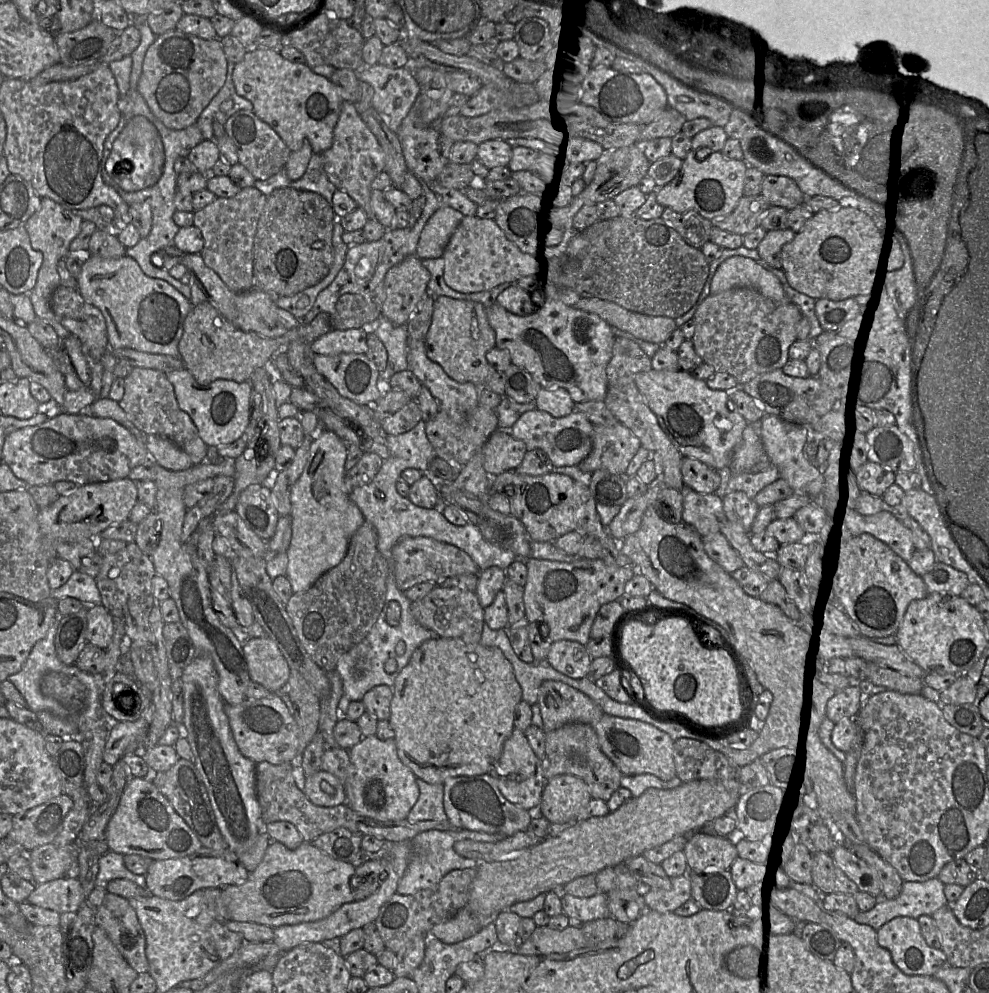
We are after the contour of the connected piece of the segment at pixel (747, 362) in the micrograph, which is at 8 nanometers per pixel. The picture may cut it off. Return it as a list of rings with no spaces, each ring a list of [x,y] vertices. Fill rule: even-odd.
[[[735,287],[715,295],[709,294],[693,316],[695,332],[692,338],[696,353],[716,372],[726,372],[738,382],[738,386],[754,377],[781,369],[789,360],[788,350],[797,339],[797,324],[802,314],[793,303],[781,303],[763,296],[749,287]]]

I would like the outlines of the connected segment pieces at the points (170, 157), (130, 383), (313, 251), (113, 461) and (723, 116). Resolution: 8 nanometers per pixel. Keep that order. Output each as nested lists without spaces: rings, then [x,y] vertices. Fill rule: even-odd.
[[[147,24],[140,25],[138,29],[141,35],[140,43],[131,54],[132,69],[129,79],[129,90],[126,95],[133,102],[133,109],[128,114],[121,115],[118,126],[106,138],[103,149],[102,169],[105,168],[113,180],[113,188],[128,205],[147,203],[152,213],[150,233],[148,236],[141,238],[135,246],[126,248],[125,254],[139,264],[145,275],[168,282],[190,300],[190,286],[173,278],[167,270],[160,270],[155,267],[151,259],[154,253],[164,251],[163,249],[167,247],[175,246],[174,238],[180,228],[173,220],[173,214],[176,211],[174,197],[177,191],[177,174],[174,170],[174,163],[179,157],[187,157],[189,152],[204,139],[215,139],[212,127],[215,120],[224,126],[227,120],[236,112],[240,110],[253,111],[253,104],[236,93],[232,79],[235,64],[227,61],[225,83],[202,111],[196,123],[180,130],[167,128],[152,114],[145,99],[137,90],[145,54],[156,39],[156,35]],[[227,99],[233,101],[233,107],[227,112],[221,111],[220,105]]]
[[[133,368],[125,378],[124,395],[118,404],[127,418],[144,434],[169,439],[189,455],[194,465],[205,462],[208,446],[200,438],[189,415],[179,408],[174,387],[164,372],[147,368]]]
[[[285,187],[267,195],[253,244],[254,288],[273,297],[292,296],[325,278],[334,261],[332,237],[335,219],[332,204],[316,192]]]
[[[62,411],[40,425],[25,427],[10,433],[5,439],[2,451],[2,462],[7,464],[11,468],[17,478],[27,482],[29,486],[53,485],[54,483],[59,481],[73,482],[78,486],[82,486],[87,484],[124,479],[128,477],[133,468],[143,464],[144,462],[147,462],[149,458],[150,454],[146,449],[145,444],[143,444],[142,441],[139,442],[133,434],[131,434],[125,427],[120,425],[115,420],[111,418],[99,418],[93,416],[84,416],[80,414],[71,415]]]
[[[671,77],[663,87],[669,108],[681,113],[686,120],[706,118],[713,126],[724,127],[731,116],[733,106],[721,98],[688,87]]]

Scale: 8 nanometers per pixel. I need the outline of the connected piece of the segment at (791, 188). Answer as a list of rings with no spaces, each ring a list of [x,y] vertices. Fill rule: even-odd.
[[[773,174],[764,176],[761,195],[771,206],[781,206],[788,211],[804,204],[806,199],[793,179]]]

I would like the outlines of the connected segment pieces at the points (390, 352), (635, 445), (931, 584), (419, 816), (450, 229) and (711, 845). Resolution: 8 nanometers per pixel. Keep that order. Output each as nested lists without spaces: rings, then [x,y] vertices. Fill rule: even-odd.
[[[380,318],[370,331],[381,340],[387,351],[387,365],[380,373],[382,381],[389,379],[397,372],[408,369],[408,335],[406,325],[394,325],[390,321]]]
[[[620,422],[615,425],[594,425],[593,448],[577,466],[590,473],[606,469],[614,474],[625,475],[641,447],[641,440]]]
[[[936,562],[922,578],[929,593],[947,592],[960,596],[963,590],[970,584],[964,572],[942,562]]]
[[[417,778],[416,782],[419,787],[419,797],[406,820],[410,823],[426,820],[448,820],[443,805],[443,784],[430,784],[420,778]]]
[[[441,207],[436,210],[422,229],[415,251],[421,260],[439,258],[463,219],[464,215],[452,207]]]
[[[704,831],[687,835],[682,852],[691,871],[729,870],[738,857],[734,837],[720,837]]]

